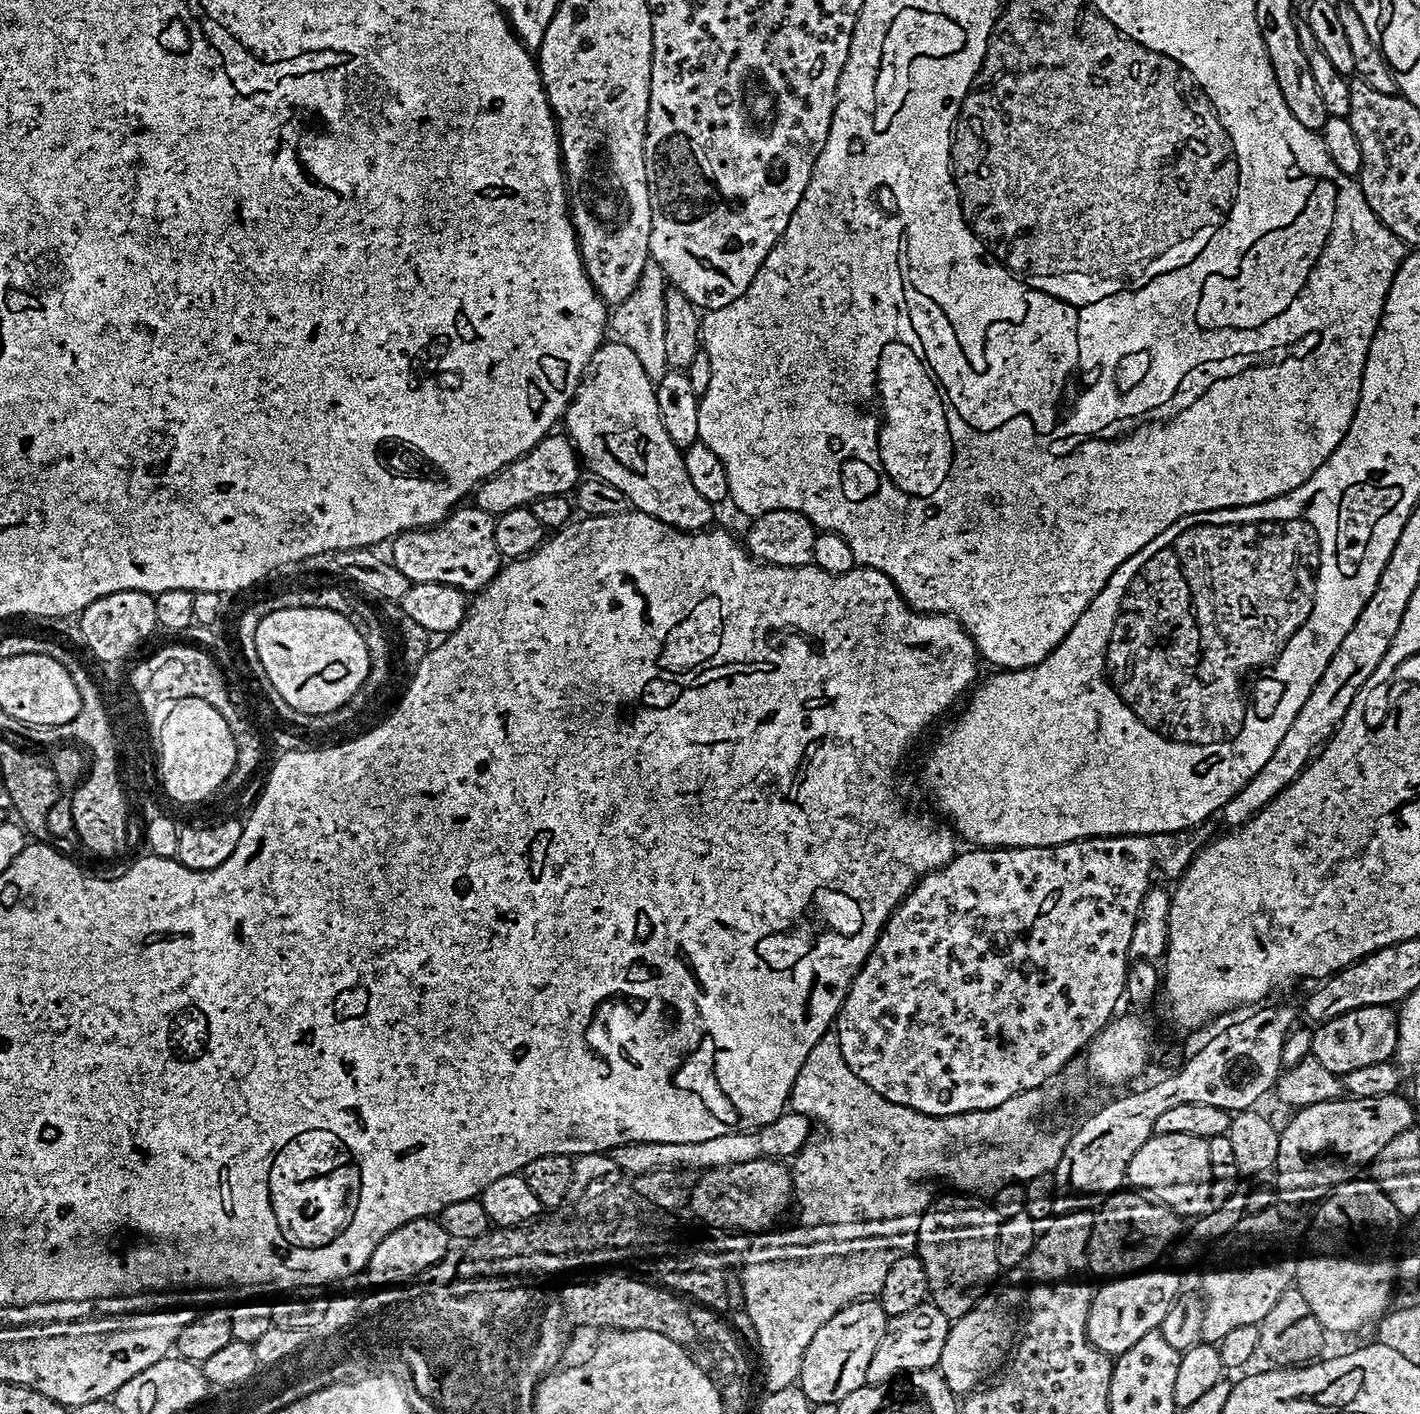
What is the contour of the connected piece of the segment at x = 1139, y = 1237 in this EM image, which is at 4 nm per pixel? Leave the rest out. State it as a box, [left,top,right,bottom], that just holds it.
[1090,1190,1182,1278]

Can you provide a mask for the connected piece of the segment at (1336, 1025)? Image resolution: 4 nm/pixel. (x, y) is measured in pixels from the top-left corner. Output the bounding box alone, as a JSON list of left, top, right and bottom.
[1310,1004,1398,1074]

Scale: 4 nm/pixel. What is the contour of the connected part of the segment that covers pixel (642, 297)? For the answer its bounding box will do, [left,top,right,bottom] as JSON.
[610,261,668,381]

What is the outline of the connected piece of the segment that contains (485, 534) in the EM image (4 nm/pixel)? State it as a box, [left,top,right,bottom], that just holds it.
[390,506,502,594]

